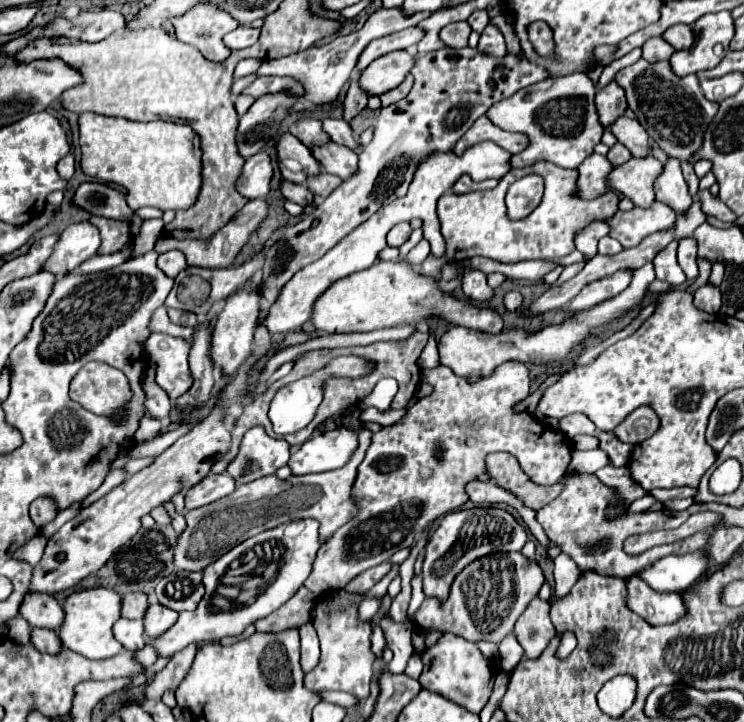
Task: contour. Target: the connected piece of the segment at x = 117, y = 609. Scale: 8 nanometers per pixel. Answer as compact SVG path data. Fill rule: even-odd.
M109 588L75 590L65 598L63 612L65 612L65 618L57 634L65 648L91 660L111 658L123 650L123 646L111 634L111 626L121 618L121 596L117 592Z

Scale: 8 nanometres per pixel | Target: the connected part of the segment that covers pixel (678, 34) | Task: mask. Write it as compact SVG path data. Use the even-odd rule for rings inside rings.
M671 26L665 34L663 34L663 40L667 44L671 44L675 50L685 50L685 48L691 48L693 46L693 30L691 26Z

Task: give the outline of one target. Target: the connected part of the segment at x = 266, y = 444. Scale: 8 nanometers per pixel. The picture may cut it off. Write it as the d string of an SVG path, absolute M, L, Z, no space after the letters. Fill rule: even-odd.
M263 426L245 432L237 456L229 462L227 472L237 484L247 484L273 474L289 460L289 442L267 436Z

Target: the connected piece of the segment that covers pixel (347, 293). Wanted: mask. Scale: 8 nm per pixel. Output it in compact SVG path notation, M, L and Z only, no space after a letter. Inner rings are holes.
M375 262L371 268L351 274L329 286L311 310L311 322L319 332L327 334L351 334L371 332L377 328L391 328L401 324L417 324L423 318L445 318L453 324L475 328L487 334L499 334L503 330L503 318L487 306L465 304L439 290L439 284L431 278L423 278L415 268L405 262Z

